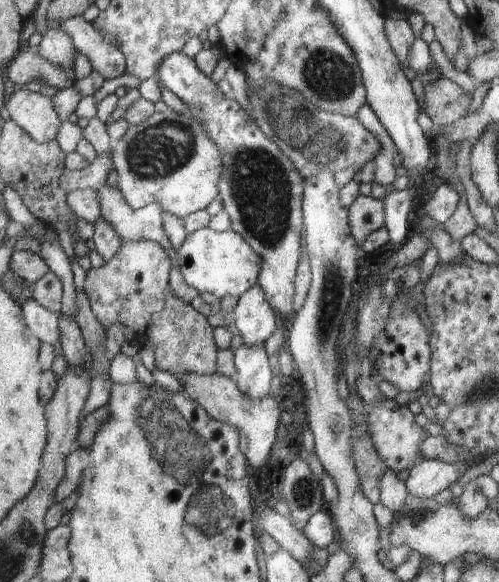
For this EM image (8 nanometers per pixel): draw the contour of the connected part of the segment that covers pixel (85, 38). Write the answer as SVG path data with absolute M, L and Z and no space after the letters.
M82 16L68 18L60 24L77 53L87 56L92 70L100 74L104 81L118 78L125 74L125 59L122 52L96 30Z

